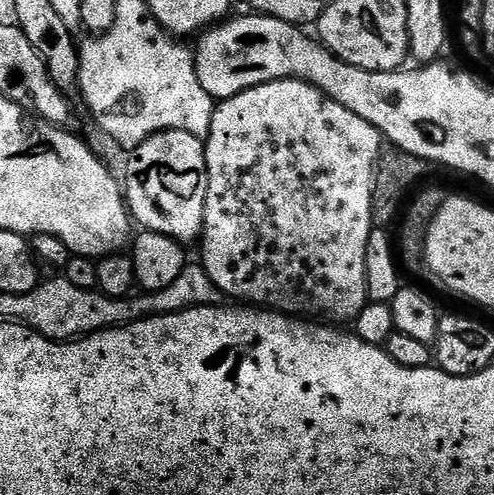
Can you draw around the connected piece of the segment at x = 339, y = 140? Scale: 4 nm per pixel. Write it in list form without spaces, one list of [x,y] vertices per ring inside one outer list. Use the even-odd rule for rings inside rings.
[[[279,79],[246,89],[234,97],[216,103],[216,111],[210,121],[210,133],[204,144],[208,188],[206,189],[206,213],[204,214],[204,259],[202,266],[210,273],[210,281],[232,301],[243,301],[260,309],[271,309],[289,317],[315,317],[328,325],[348,325],[362,313],[368,302],[366,285],[366,245],[374,230],[372,206],[376,192],[376,169],[382,154],[382,136],[370,121],[362,121],[358,113],[350,113],[346,105],[340,105],[319,88],[300,79]]]

